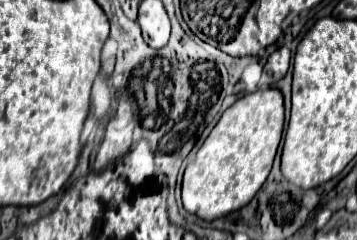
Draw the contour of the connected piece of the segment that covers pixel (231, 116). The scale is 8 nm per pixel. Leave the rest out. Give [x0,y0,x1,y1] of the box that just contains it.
[182,87,284,221]

